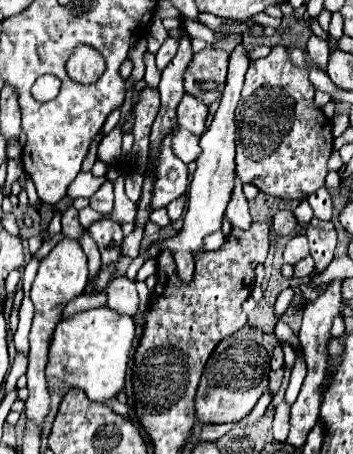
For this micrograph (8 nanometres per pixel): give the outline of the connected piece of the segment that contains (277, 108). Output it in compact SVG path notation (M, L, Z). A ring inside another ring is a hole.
M274 45L266 57L252 61L236 107L236 175L242 183L252 183L272 197L304 199L324 187L324 177L328 173L326 163L334 149L332 145L332 123L314 105L314 85L308 79L308 71L292 63L288 49L284 45Z

